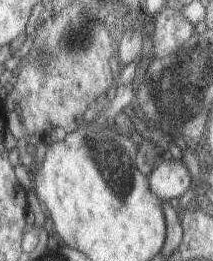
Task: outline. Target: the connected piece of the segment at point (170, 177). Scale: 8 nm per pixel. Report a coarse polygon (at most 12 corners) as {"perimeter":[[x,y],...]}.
{"perimeter":[[175,158],[157,162],[151,190],[163,202],[193,186],[189,170]]}

